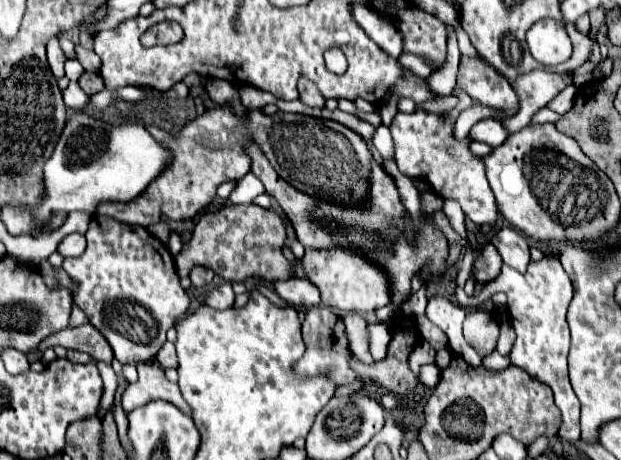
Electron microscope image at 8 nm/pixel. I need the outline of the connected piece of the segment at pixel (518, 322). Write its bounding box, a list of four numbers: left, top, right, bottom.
[455,254,580,440]

